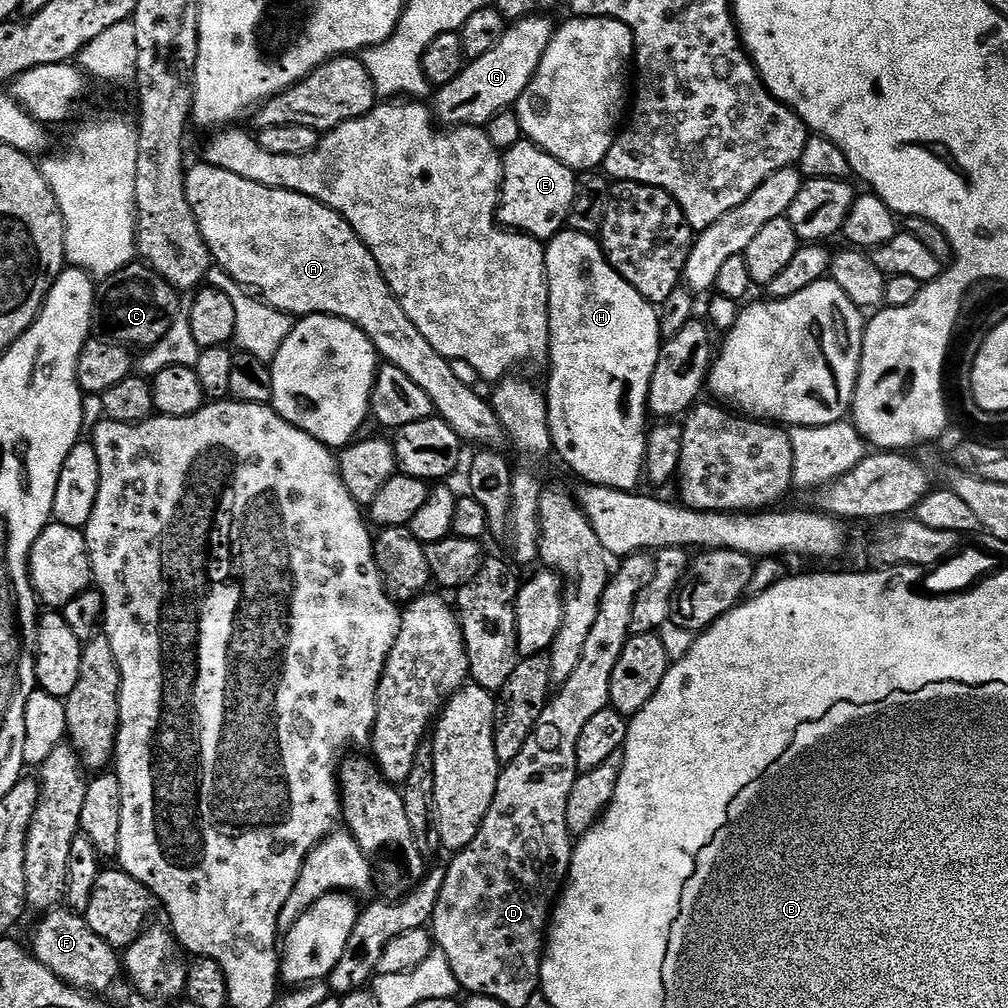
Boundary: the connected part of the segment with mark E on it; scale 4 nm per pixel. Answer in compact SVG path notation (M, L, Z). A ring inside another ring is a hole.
M527 138L510 146L503 153L502 163L504 181L500 184L500 202L496 206L497 221L511 231L534 236L541 242L551 240L568 223L577 173Z

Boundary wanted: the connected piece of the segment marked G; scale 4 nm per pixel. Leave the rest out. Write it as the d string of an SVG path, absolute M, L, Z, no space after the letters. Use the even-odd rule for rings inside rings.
M541 14L509 23L502 34L502 42L498 42L498 46L490 50L490 54L482 54L482 58L465 63L462 74L458 74L454 82L435 93L435 119L444 126L484 126L498 112L511 109L526 90L526 86L530 86L542 62L542 54L546 54L546 46L550 46L554 31L552 18L551 15Z

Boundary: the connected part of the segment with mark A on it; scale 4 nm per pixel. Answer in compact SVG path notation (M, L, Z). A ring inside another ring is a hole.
M197 162L185 171L184 189L215 267L230 274L230 278L245 288L255 290L271 308L286 312L293 318L337 316L357 324L362 334L366 334L366 338L370 338L376 347L377 357L383 363L398 366L402 374L409 376L430 397L435 415L448 423L450 430L454 430L461 441L469 445L480 444L476 446L500 446L500 443L505 443L504 428L498 422L491 403L485 397L483 400L476 388L460 381L454 375L452 361L438 354L438 350L434 350L434 346L418 334L418 326L406 318L406 310L402 310L399 298L390 290L378 262L374 262L374 254L370 254L358 234L354 234L352 227L337 212L314 198L306 198L306 194L262 186L258 182L238 178L238 174L230 174L230 170L203 162Z

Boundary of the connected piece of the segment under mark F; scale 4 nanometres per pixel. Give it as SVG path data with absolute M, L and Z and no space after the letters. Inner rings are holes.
M57 906L43 913L44 921L36 928L36 937L30 943L30 951L42 966L54 970L72 988L89 994L104 994L104 991L122 976L122 960L117 949L111 948L84 920L79 912L67 906Z

